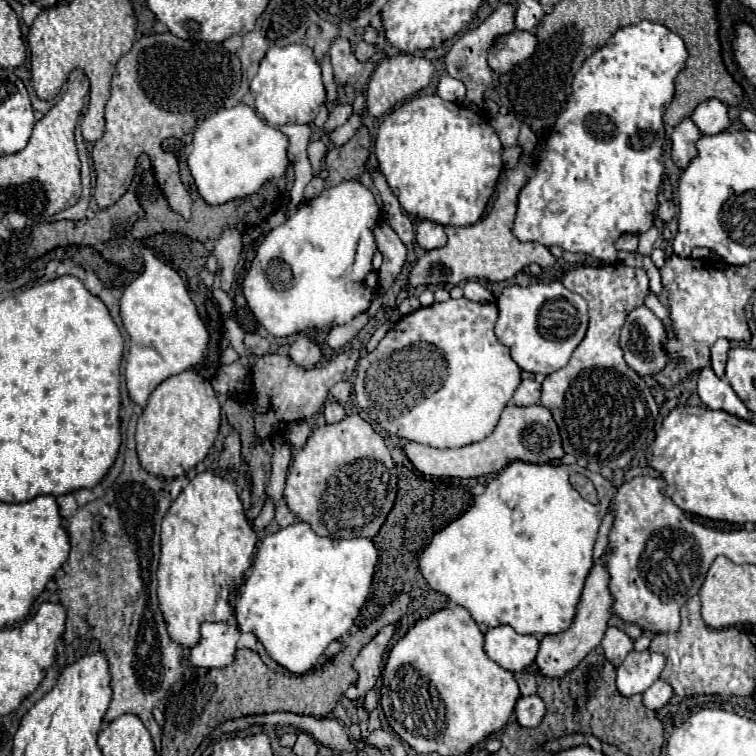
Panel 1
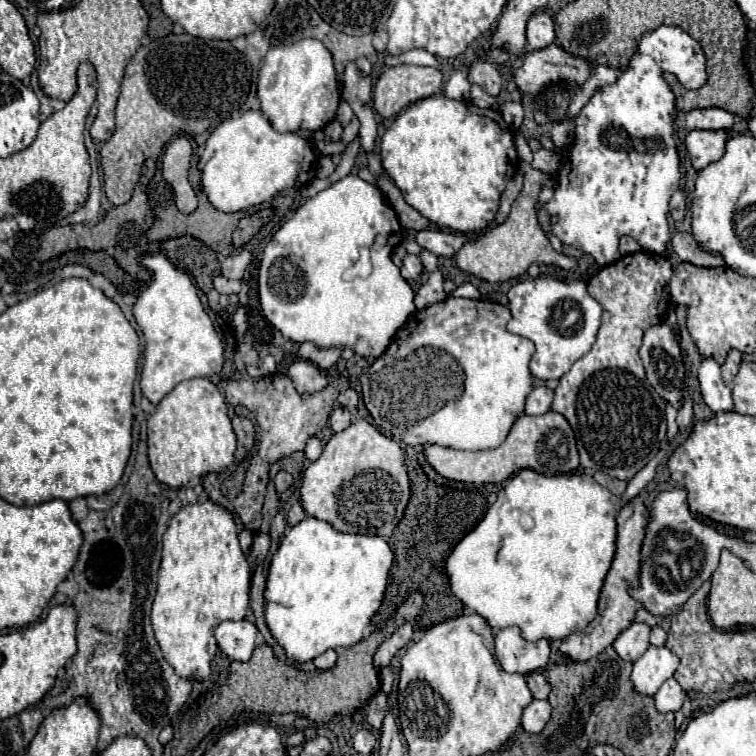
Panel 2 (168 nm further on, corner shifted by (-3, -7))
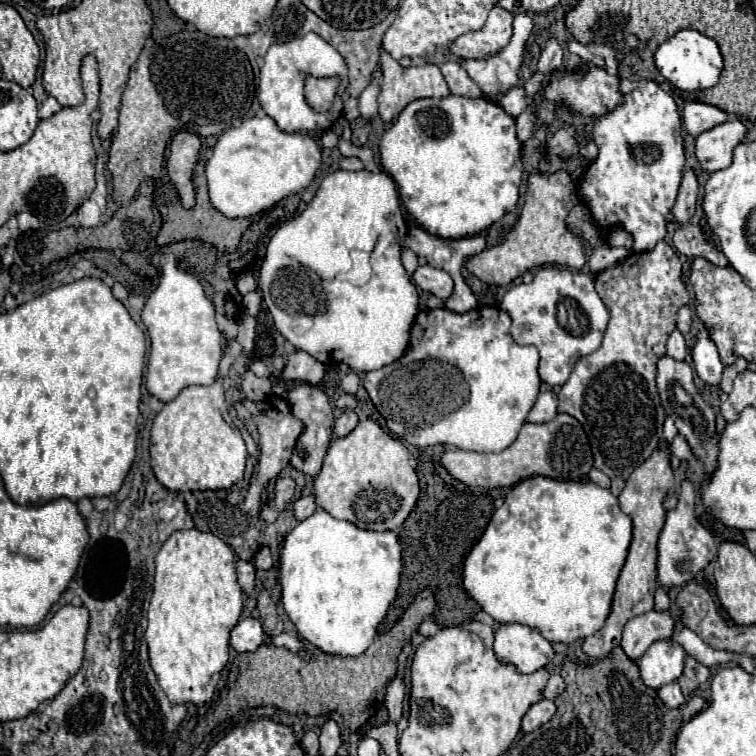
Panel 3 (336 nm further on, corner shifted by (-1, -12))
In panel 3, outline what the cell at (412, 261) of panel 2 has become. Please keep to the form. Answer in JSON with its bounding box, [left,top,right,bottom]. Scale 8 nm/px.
[411,266,453,300]

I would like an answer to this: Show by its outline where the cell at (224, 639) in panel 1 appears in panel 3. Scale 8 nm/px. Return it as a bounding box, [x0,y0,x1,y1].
[231,618,265,652]

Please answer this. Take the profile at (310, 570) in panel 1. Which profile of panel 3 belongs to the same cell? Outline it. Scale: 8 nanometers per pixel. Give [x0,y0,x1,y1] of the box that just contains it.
[279,510,403,656]

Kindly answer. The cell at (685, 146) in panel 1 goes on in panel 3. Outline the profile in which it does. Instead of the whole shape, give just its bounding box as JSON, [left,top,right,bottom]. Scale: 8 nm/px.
[697,120,747,172]

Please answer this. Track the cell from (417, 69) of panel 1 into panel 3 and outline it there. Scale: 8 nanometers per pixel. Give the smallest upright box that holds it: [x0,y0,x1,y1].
[379,62,449,122]

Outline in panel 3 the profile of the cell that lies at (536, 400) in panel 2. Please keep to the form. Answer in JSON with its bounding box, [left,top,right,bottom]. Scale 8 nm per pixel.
[527,390,557,422]

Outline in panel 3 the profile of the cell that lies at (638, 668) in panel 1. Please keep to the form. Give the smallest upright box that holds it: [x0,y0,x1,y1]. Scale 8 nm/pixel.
[639,640,685,688]

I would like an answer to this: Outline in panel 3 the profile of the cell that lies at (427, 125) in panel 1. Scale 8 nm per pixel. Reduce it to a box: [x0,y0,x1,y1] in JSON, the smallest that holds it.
[379,96,523,238]

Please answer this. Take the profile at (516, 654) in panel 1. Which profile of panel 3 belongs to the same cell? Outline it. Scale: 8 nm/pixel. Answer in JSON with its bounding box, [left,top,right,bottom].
[495,624,555,674]

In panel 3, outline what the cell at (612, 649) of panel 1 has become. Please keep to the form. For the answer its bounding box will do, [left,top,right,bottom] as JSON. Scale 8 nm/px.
[621,610,675,660]

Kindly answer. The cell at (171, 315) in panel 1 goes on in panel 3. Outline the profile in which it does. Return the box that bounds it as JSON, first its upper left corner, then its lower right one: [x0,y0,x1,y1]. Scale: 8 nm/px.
[141,260,223,402]

